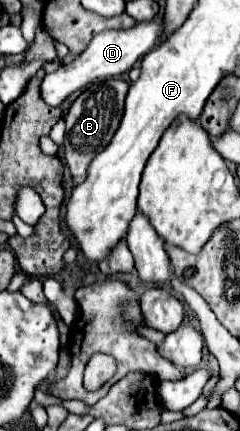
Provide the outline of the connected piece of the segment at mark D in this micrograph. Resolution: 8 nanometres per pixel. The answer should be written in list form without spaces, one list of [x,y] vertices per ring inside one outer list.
[[[154,18],[148,22],[138,22],[130,30],[110,30],[110,32],[98,34],[96,38],[92,38],[90,46],[80,56],[76,56],[70,64],[60,64],[56,72],[50,72],[42,78],[42,84],[40,84],[42,100],[50,106],[60,106],[72,92],[84,88],[86,84],[94,80],[114,78],[128,72],[140,56],[148,54],[158,44],[162,28],[164,28],[164,20]]]

